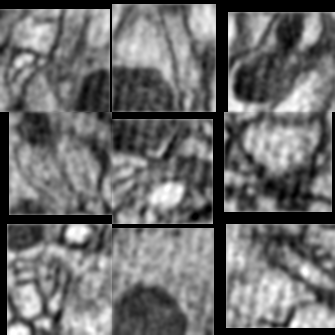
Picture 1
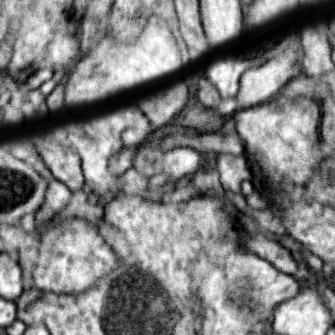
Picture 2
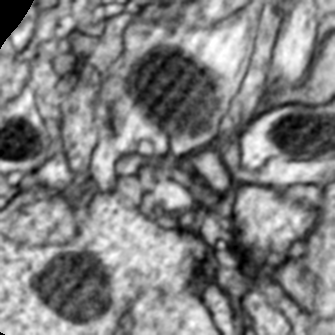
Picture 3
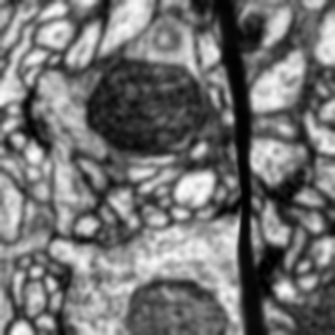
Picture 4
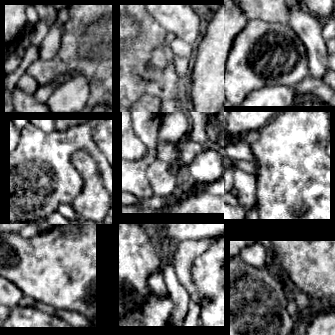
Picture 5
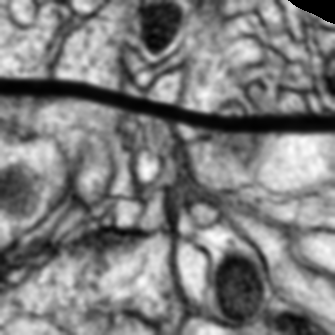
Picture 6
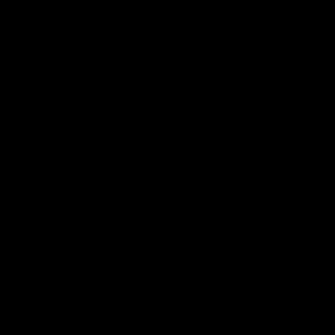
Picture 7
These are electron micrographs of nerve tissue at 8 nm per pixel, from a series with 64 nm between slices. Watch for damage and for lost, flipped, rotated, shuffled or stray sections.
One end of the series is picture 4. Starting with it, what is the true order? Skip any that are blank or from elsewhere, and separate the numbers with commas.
4, 1, 3, 2, 6, 5

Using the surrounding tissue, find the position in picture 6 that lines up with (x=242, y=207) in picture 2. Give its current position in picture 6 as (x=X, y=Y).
(x=91, y=213)

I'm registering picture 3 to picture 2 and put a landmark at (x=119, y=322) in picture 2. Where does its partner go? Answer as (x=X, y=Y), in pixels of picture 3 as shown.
(x=48, y=285)

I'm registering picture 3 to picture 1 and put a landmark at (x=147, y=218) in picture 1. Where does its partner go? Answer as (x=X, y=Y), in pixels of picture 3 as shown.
(x=143, y=203)

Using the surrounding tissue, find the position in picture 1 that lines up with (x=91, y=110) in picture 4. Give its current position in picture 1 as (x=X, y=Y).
(x=78, y=111)

